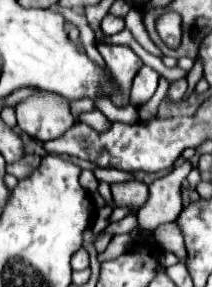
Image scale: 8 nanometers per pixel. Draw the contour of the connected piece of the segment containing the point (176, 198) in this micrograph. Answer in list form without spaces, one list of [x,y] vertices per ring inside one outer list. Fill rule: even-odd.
[[[184,162],[180,168],[172,170],[168,178],[158,178],[150,184],[148,204],[138,214],[138,224],[146,230],[156,230],[160,224],[174,222],[182,212],[180,184],[192,170],[190,162]]]

